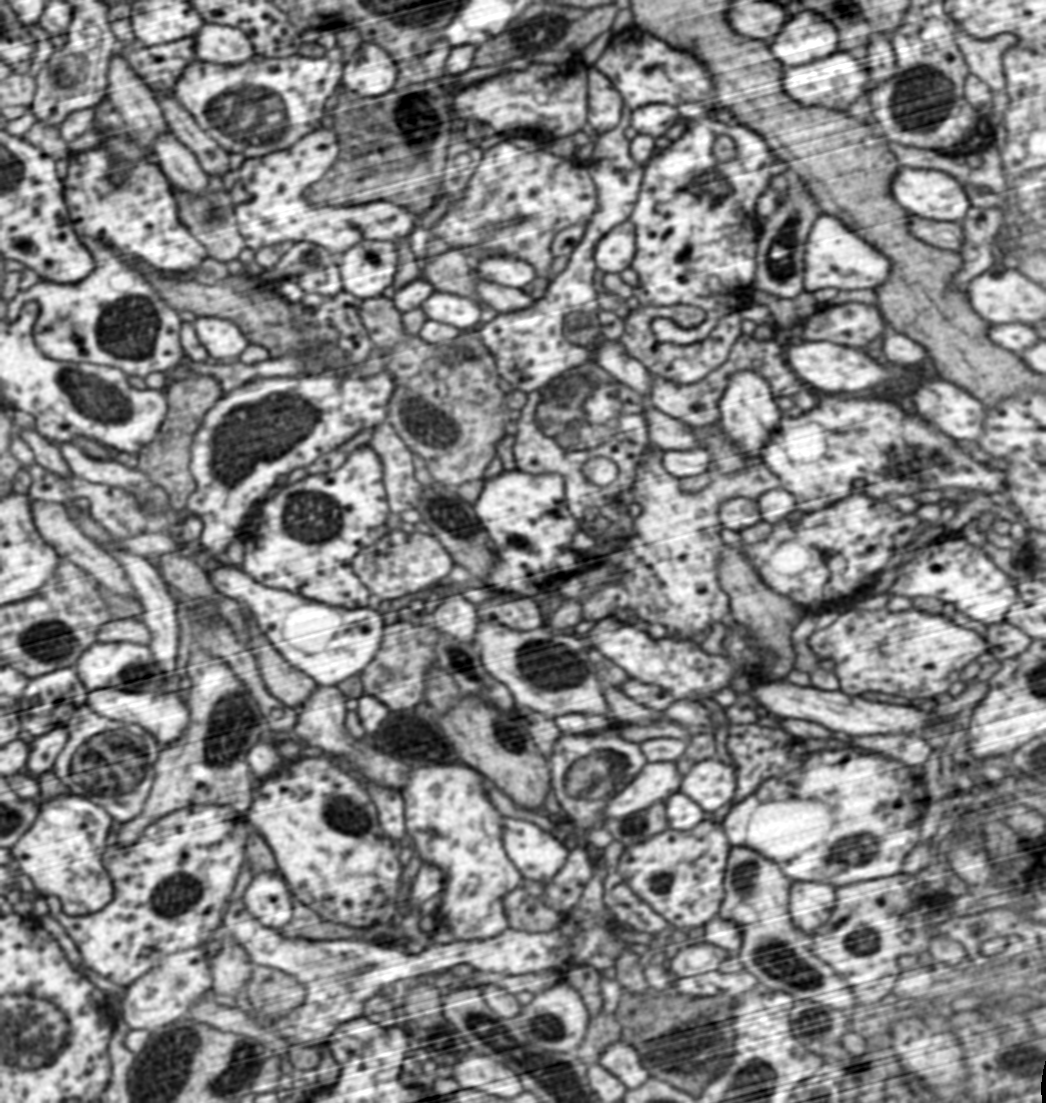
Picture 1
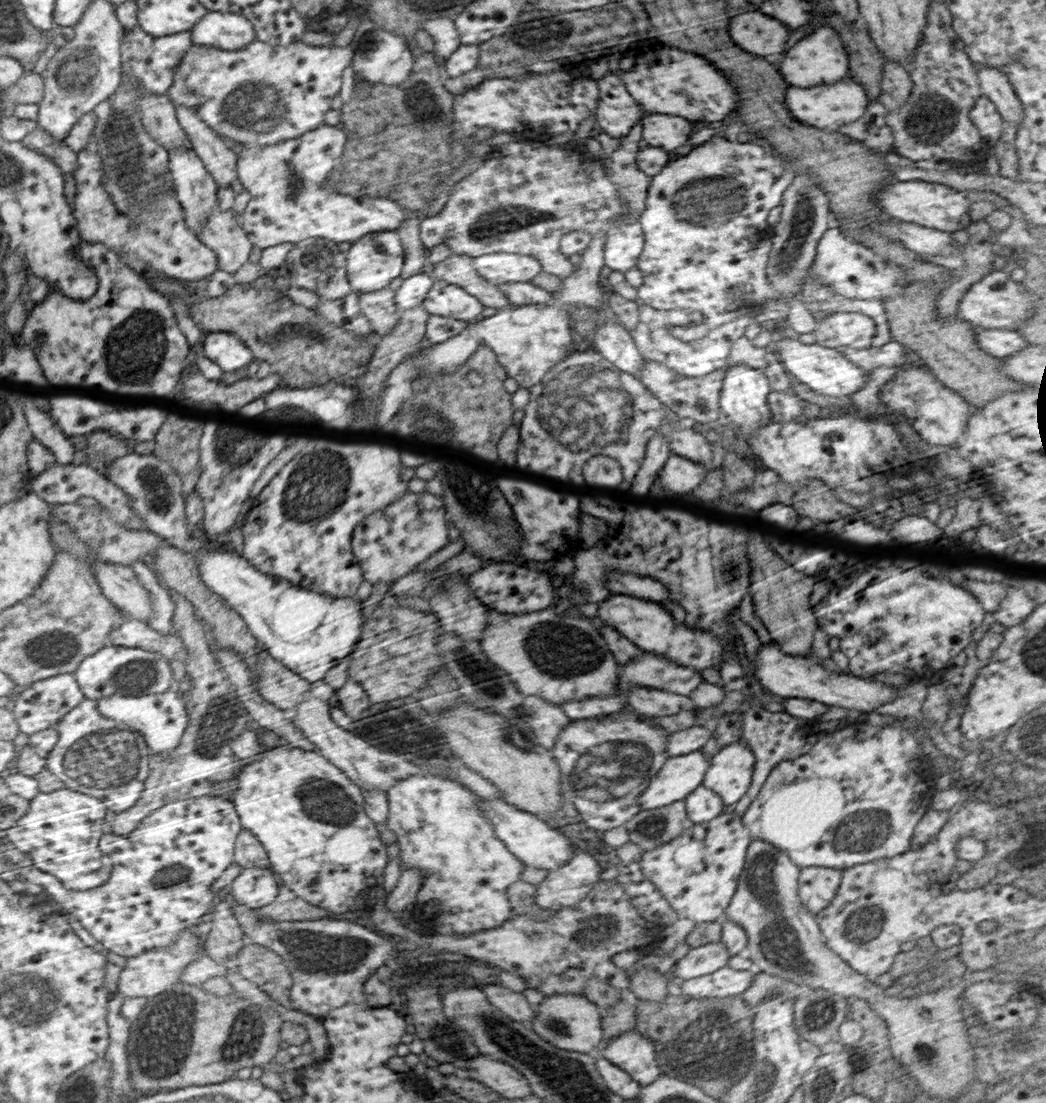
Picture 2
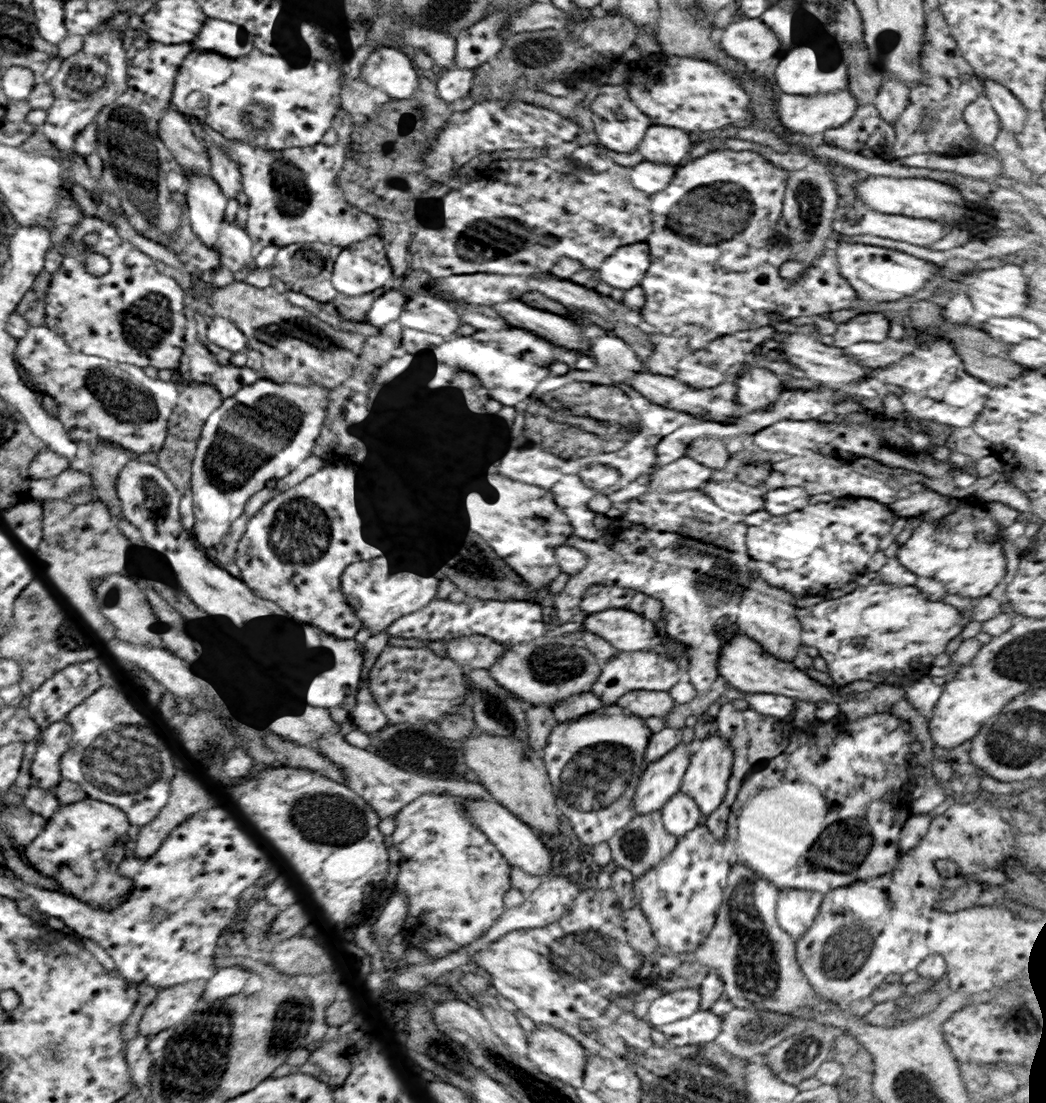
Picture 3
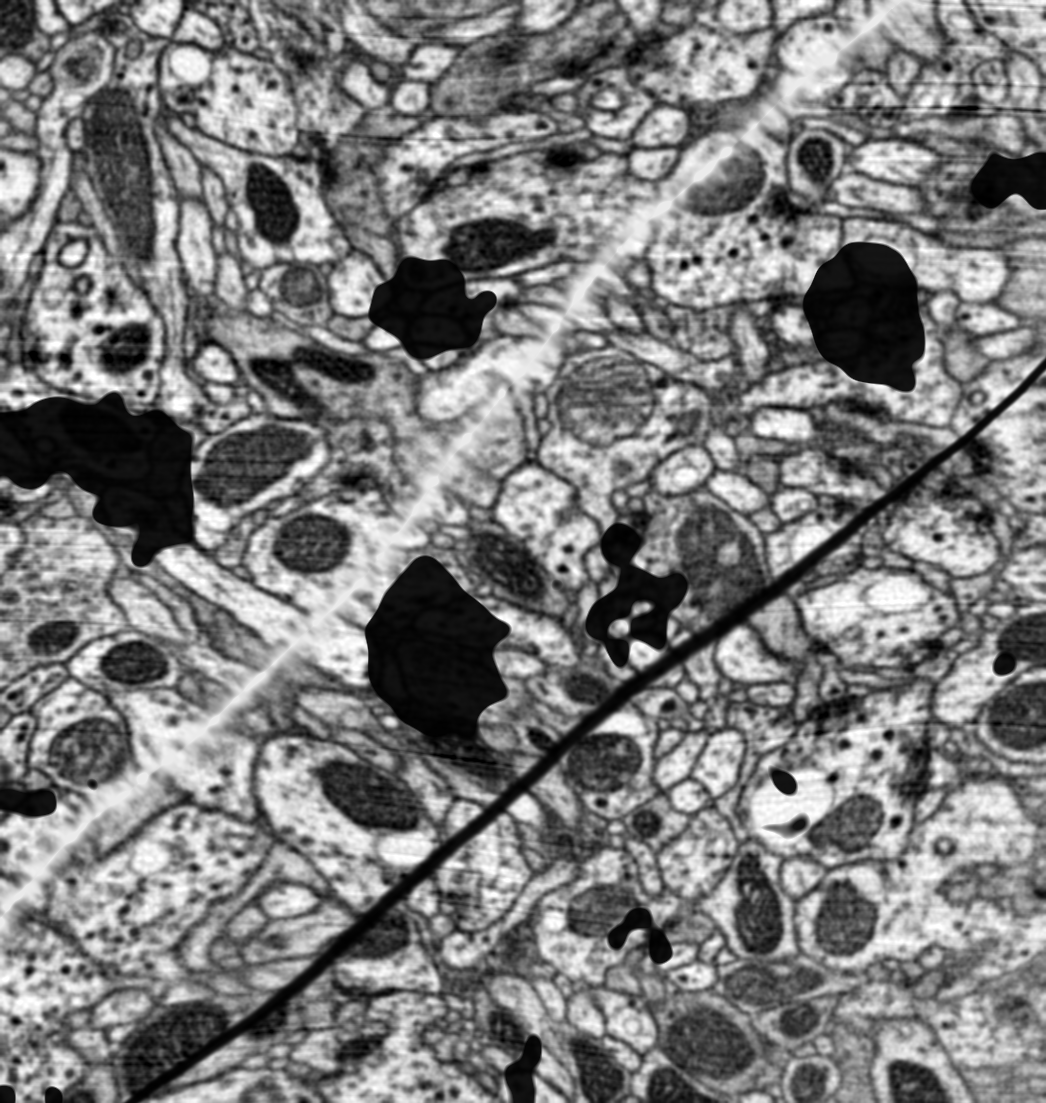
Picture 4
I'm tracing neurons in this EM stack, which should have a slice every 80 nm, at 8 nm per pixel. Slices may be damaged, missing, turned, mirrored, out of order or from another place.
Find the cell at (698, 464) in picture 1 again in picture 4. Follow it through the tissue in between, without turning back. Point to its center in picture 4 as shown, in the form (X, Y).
(693, 467)

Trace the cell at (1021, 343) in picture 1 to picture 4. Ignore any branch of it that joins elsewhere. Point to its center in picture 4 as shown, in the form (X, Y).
(983, 319)

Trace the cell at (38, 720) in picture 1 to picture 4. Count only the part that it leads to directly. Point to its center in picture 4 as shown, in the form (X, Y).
(18, 698)

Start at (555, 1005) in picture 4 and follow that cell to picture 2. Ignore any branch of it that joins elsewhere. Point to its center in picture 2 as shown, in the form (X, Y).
(513, 1003)

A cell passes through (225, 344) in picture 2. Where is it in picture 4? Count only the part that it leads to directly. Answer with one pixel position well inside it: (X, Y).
(214, 363)

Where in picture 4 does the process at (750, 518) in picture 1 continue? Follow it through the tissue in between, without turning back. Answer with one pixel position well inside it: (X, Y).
(741, 493)

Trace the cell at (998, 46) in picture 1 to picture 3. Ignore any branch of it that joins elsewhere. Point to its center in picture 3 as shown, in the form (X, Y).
(1012, 114)

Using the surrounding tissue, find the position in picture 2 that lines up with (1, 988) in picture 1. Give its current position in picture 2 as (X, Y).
(1, 957)

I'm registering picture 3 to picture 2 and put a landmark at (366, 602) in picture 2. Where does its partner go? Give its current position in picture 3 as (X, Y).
(370, 637)

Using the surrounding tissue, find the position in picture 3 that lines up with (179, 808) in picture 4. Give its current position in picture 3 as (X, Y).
(203, 819)

